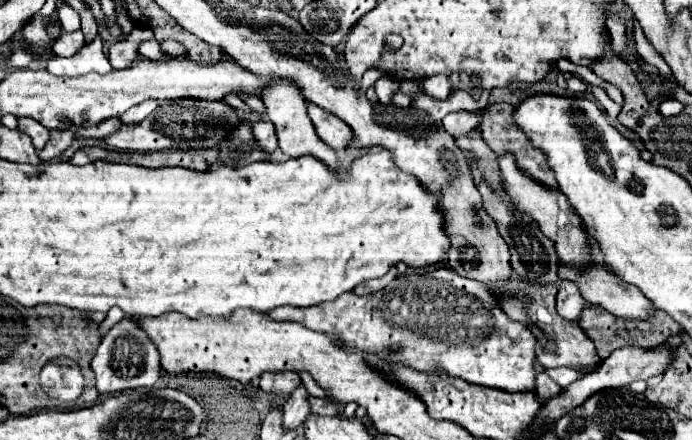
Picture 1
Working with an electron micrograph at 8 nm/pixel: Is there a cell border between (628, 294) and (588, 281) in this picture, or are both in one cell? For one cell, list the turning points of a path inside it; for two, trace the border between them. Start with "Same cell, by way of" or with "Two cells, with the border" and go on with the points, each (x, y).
Same cell, by way of (608, 287)

